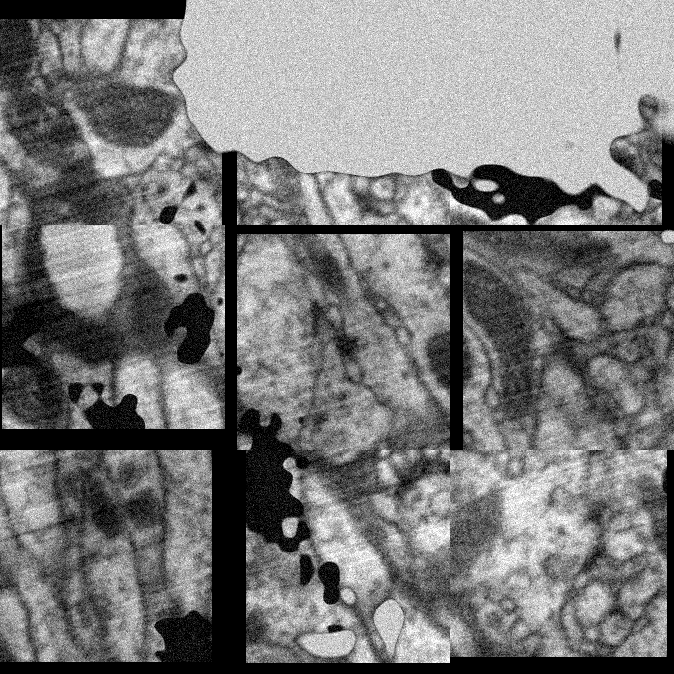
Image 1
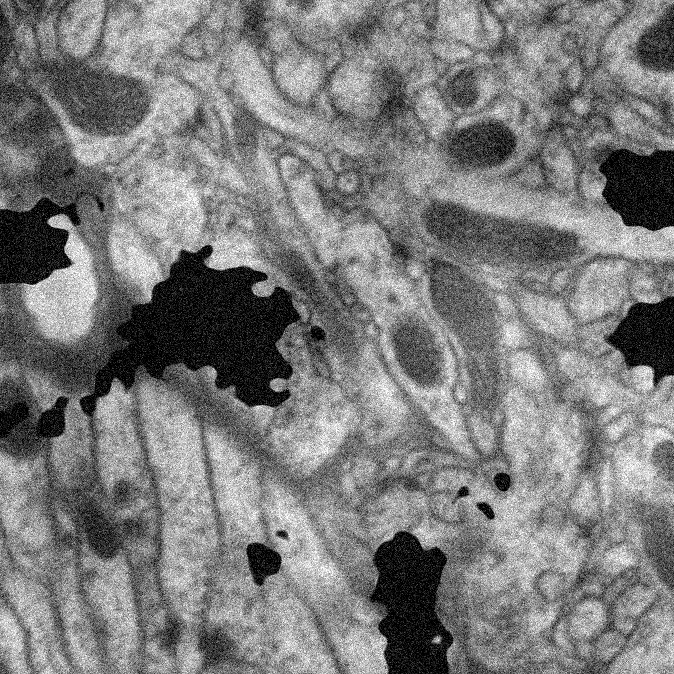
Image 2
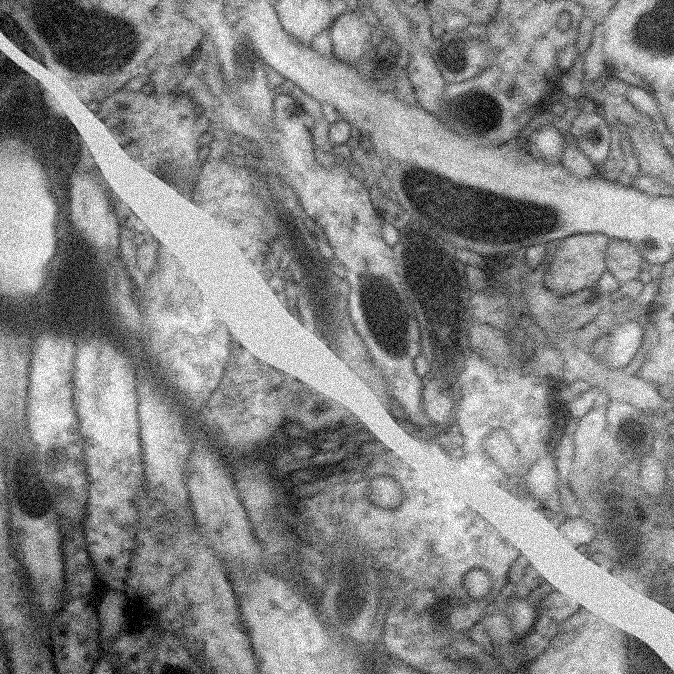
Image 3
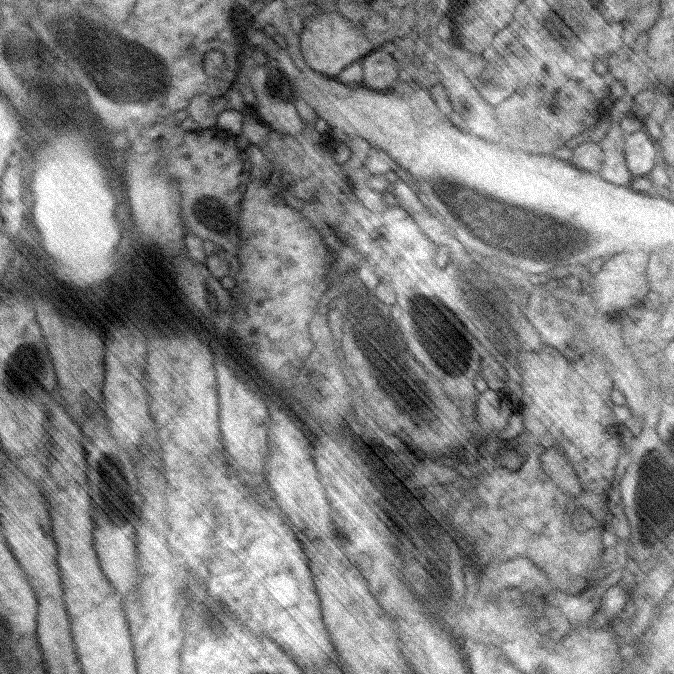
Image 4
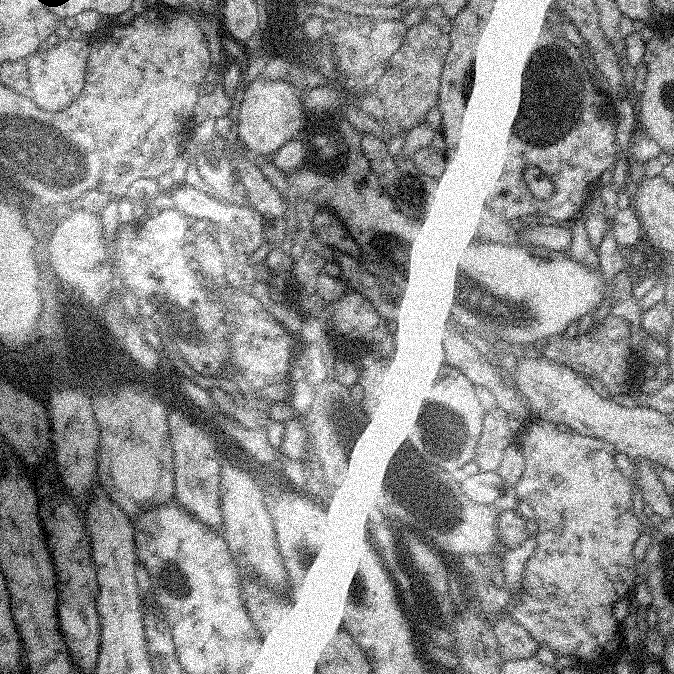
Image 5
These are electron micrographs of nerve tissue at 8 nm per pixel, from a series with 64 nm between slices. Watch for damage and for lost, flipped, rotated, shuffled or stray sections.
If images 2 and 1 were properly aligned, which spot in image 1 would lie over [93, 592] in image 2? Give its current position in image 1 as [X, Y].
[97, 571]

